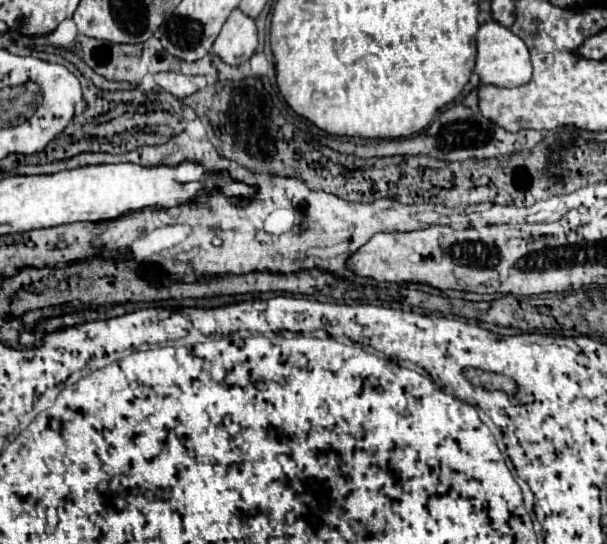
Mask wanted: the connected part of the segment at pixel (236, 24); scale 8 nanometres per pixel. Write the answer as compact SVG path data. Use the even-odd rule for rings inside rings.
M233 10L223 24L213 52L229 66L239 66L247 62L257 48L257 28L255 22L239 10Z

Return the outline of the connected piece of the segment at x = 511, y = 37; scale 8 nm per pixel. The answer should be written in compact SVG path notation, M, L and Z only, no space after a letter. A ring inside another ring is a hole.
M495 20L485 22L477 34L475 74L479 74L483 84L491 84L499 88L515 88L527 84L531 80L531 60L525 42L519 36L515 36L509 28L497 24Z

